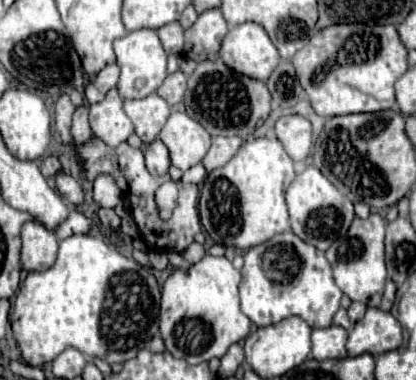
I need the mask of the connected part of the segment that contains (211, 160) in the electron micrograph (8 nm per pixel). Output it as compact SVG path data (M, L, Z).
M215 137L209 153L203 159L205 169L207 171L213 171L213 169L225 165L237 153L237 149L241 145L243 145L243 139L241 137Z

